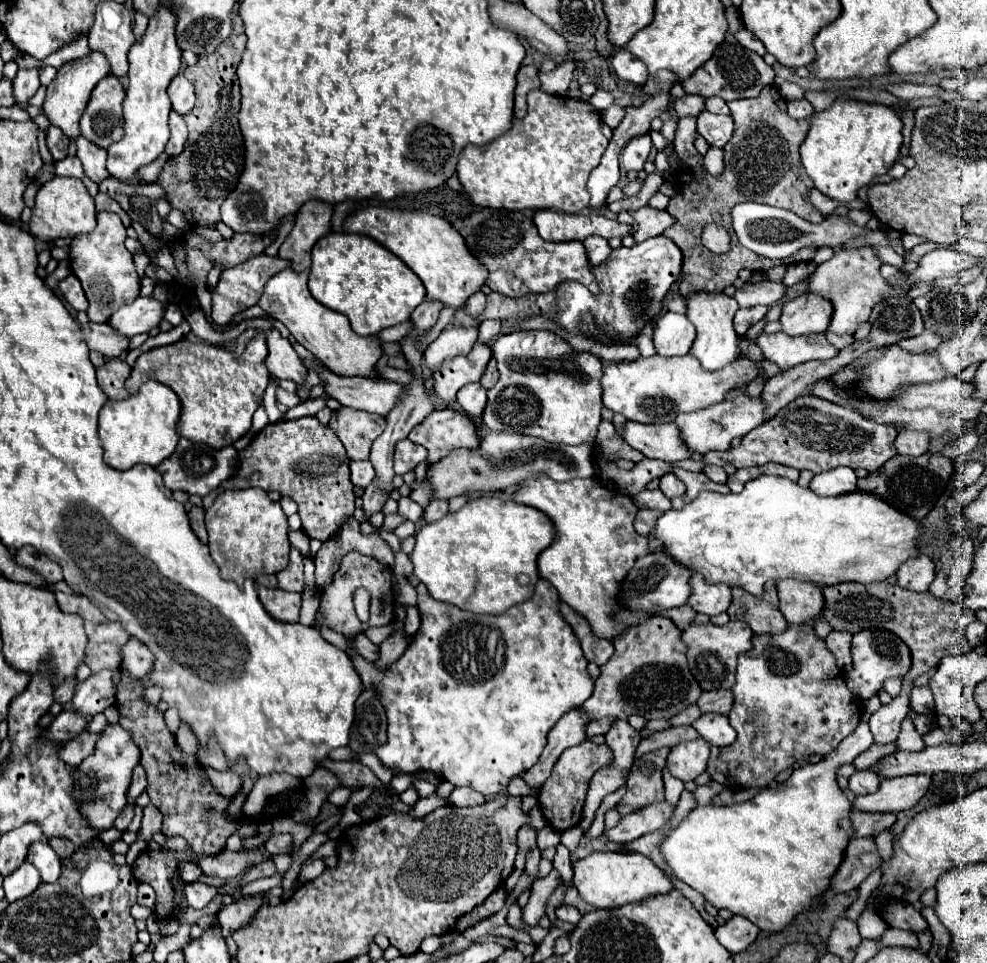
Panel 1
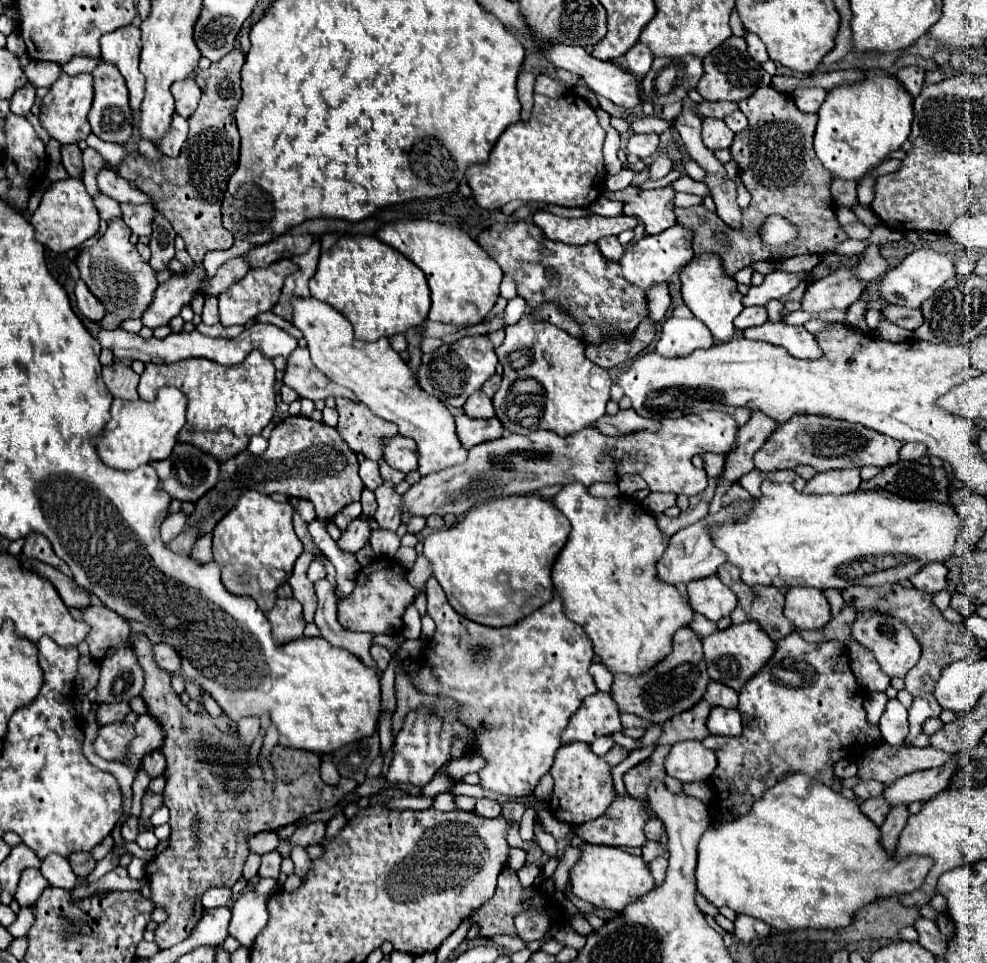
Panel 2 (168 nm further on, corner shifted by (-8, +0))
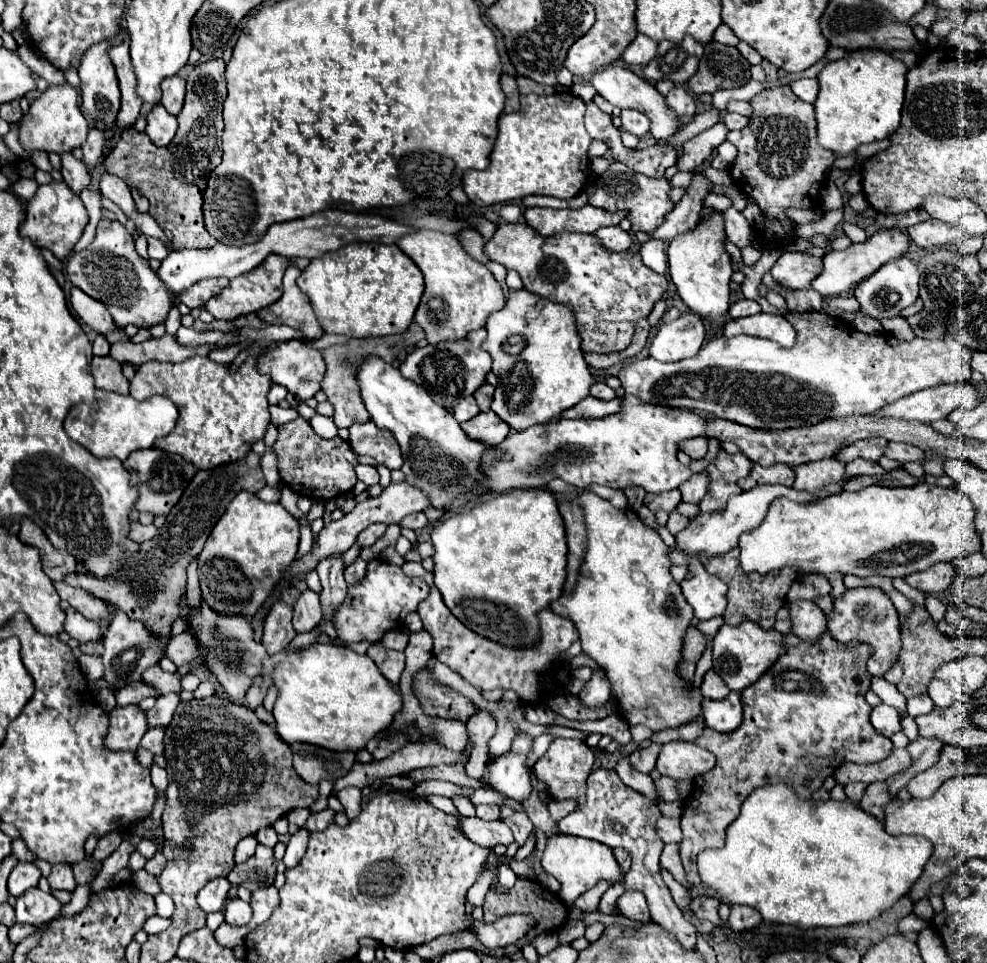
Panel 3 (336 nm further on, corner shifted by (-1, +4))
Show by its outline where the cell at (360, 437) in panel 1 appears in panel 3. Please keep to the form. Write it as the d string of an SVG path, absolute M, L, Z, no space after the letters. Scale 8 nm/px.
M414 322L408 326L408 330L404 334L396 334L396 336L382 336L382 338L350 338L344 344L334 344L330 348L322 350L324 362L326 362L326 374L322 378L322 392L328 396L328 402L334 406L334 424L338 428L348 428L358 420L368 420L370 414L364 408L360 390L358 390L358 366L362 364L362 360L366 356L378 356L384 362L394 362L396 354L400 354L404 348L414 346L416 342L420 342L424 338L422 330L418 326L414 326Z

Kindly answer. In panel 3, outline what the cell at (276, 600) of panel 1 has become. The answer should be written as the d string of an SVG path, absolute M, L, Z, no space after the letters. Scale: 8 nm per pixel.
M276 602L270 614L266 616L262 644L270 656L284 650L296 636L290 620L292 620L292 608L284 602Z

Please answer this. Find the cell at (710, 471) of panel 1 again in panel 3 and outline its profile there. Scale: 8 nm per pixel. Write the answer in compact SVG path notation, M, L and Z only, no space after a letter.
M688 438L686 442L682 442L682 446L678 446L682 452L686 452L692 460L700 460L706 456L708 452L708 440L702 438Z

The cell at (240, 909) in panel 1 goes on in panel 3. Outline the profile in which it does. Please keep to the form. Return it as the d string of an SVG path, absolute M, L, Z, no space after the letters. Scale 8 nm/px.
M234 898L234 900L226 902L224 916L226 916L226 922L230 926L246 926L252 918L252 908L250 908L248 902L244 902L240 898Z

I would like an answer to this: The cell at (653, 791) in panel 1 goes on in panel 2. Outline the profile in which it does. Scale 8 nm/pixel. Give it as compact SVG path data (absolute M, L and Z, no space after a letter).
M657 746L655 752L647 760L643 760L641 764L637 764L635 768L631 768L623 776L627 794L645 806L645 812L649 814L649 818L655 818L655 812L649 806L647 788L649 788L649 782L665 782L667 772L663 768L663 762L665 762L669 750L671 750L671 746Z

